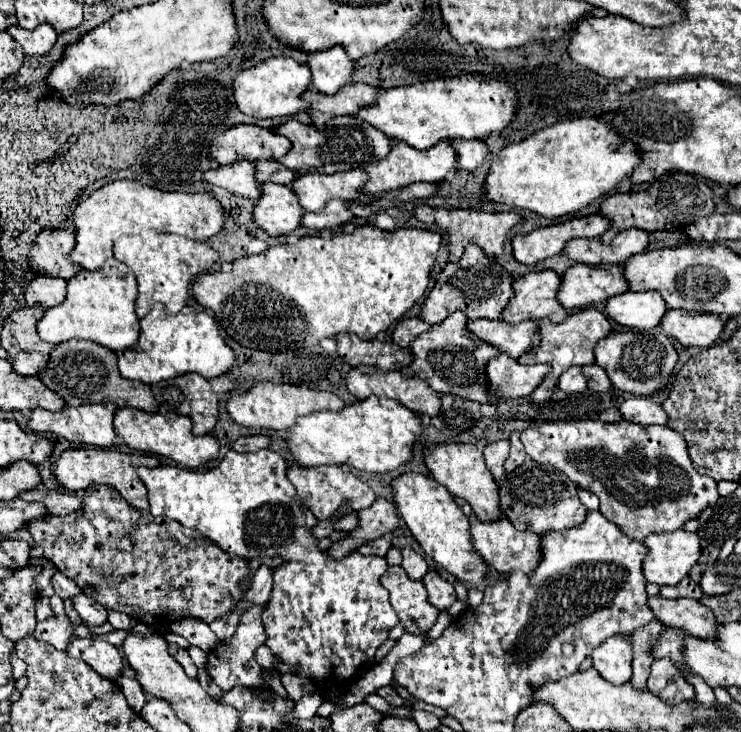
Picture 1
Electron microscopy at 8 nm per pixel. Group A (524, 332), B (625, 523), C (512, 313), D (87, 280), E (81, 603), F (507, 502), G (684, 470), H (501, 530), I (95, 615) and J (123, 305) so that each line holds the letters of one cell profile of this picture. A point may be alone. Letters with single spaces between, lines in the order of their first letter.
A
B G
C
D J
E I
F
H

